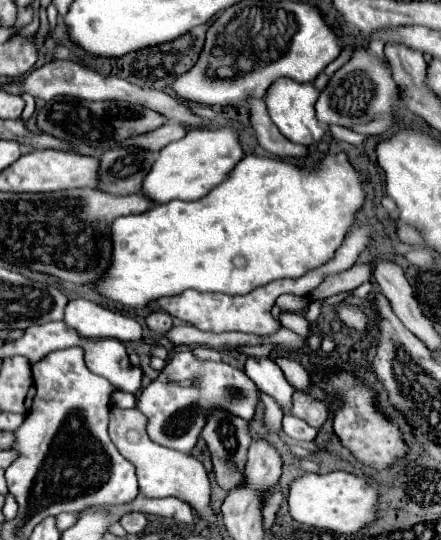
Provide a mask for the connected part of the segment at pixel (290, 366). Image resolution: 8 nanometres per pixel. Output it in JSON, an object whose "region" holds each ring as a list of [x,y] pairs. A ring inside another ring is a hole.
{"region":[[[276,356],[274,362],[280,366],[280,370],[284,372],[286,380],[296,388],[296,390],[308,390],[310,388],[310,376],[308,372],[302,368],[300,362],[288,358],[288,356]]]}

